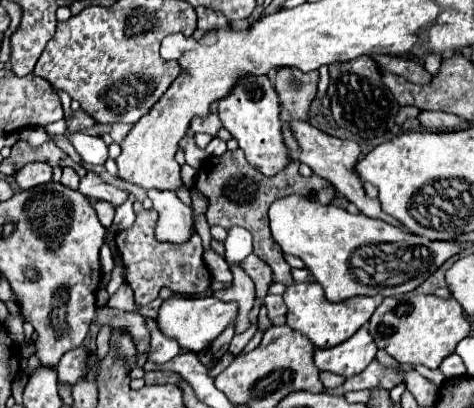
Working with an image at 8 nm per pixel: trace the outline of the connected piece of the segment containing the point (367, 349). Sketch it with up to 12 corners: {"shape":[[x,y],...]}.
{"shape":[[364,325],[336,347],[314,347],[314,361],[338,375],[360,373],[376,343]]}

